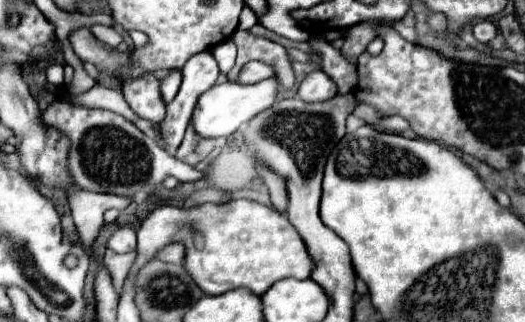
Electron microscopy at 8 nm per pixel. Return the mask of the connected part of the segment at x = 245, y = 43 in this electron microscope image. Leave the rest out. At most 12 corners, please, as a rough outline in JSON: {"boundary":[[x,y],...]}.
{"boundary":[[238,29],[232,39],[238,59],[228,81],[248,61],[274,63],[282,89],[294,89],[288,53],[282,45]]}

